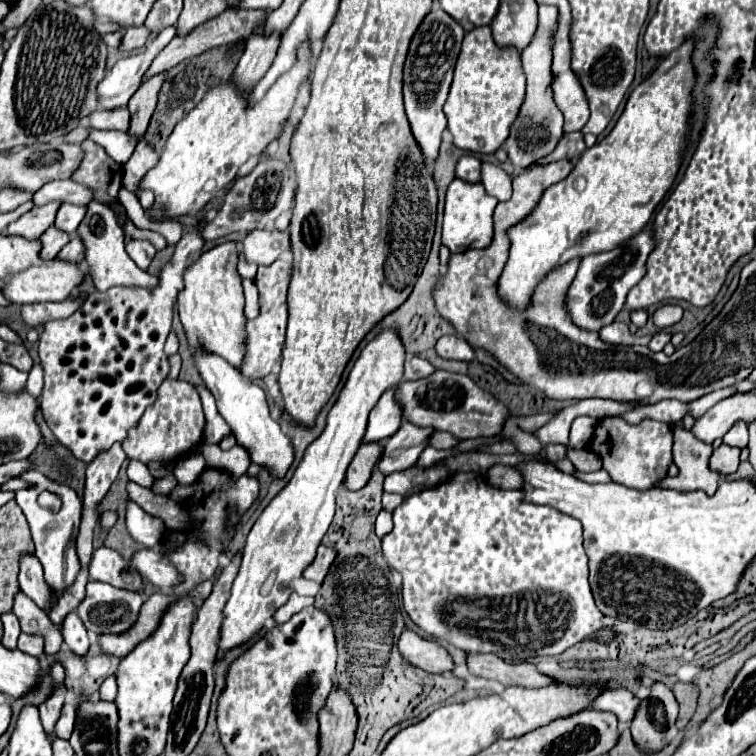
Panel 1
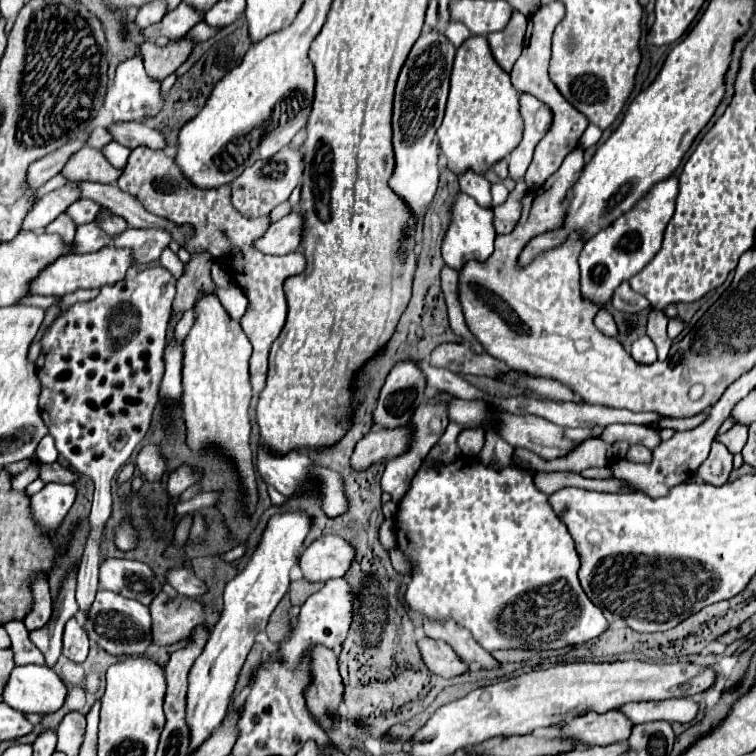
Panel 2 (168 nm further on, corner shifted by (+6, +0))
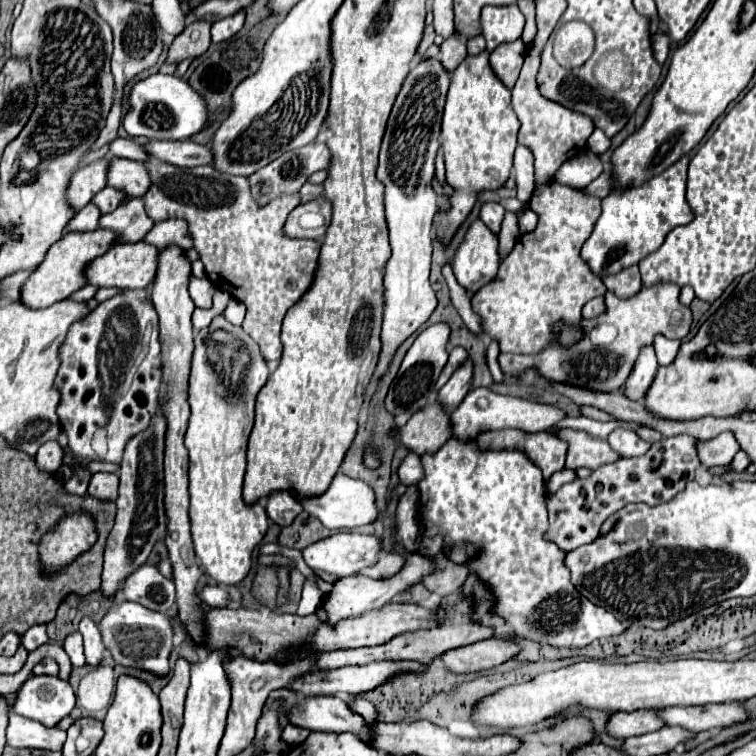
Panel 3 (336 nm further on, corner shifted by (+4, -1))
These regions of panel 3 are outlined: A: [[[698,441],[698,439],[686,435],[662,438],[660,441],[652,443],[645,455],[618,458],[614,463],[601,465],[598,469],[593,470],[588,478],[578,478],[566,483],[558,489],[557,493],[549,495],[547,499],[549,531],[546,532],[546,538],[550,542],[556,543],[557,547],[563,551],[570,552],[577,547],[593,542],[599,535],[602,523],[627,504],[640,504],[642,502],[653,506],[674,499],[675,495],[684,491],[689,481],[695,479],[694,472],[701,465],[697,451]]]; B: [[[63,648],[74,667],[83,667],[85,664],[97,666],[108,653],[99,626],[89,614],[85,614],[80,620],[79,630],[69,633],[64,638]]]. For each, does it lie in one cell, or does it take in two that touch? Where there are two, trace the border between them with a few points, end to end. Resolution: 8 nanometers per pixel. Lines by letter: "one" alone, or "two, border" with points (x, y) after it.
A: one
B: two, border (79, 630), (82, 635), (82, 647), (86, 663)

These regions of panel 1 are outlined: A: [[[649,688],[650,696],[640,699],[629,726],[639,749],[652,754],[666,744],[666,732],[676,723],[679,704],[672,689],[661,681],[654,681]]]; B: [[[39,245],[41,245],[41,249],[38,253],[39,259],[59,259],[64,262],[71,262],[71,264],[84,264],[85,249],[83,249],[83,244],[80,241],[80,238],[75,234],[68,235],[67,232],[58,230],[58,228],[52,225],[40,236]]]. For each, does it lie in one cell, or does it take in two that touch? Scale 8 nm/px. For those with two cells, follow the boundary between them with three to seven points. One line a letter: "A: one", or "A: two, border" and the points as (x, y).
A: one
B: two, border (71, 235), (55, 255), (56, 258)

